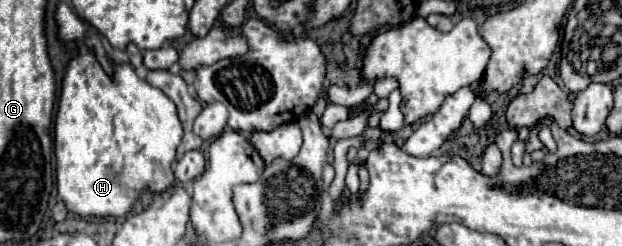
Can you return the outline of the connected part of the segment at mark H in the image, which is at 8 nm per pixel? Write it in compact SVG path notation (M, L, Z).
M86 52L86 54L78 54L76 58L70 60L68 68L66 68L66 76L64 76L64 84L62 84L62 94L60 94L60 104L58 104L58 114L56 114L56 124L54 124L54 154L56 154L56 184L58 184L58 196L64 200L66 208L82 218L86 216L98 216L98 218L122 218L126 216L132 206L140 200L140 196L144 192L164 192L174 184L174 172L172 172L172 164L176 160L176 148L182 140L182 124L178 120L176 114L176 106L174 102L162 92L152 88L146 80L140 80L134 72L134 68L130 64L116 64L114 66L114 78L110 78L102 66L98 64L98 60L94 58L94 54Z

